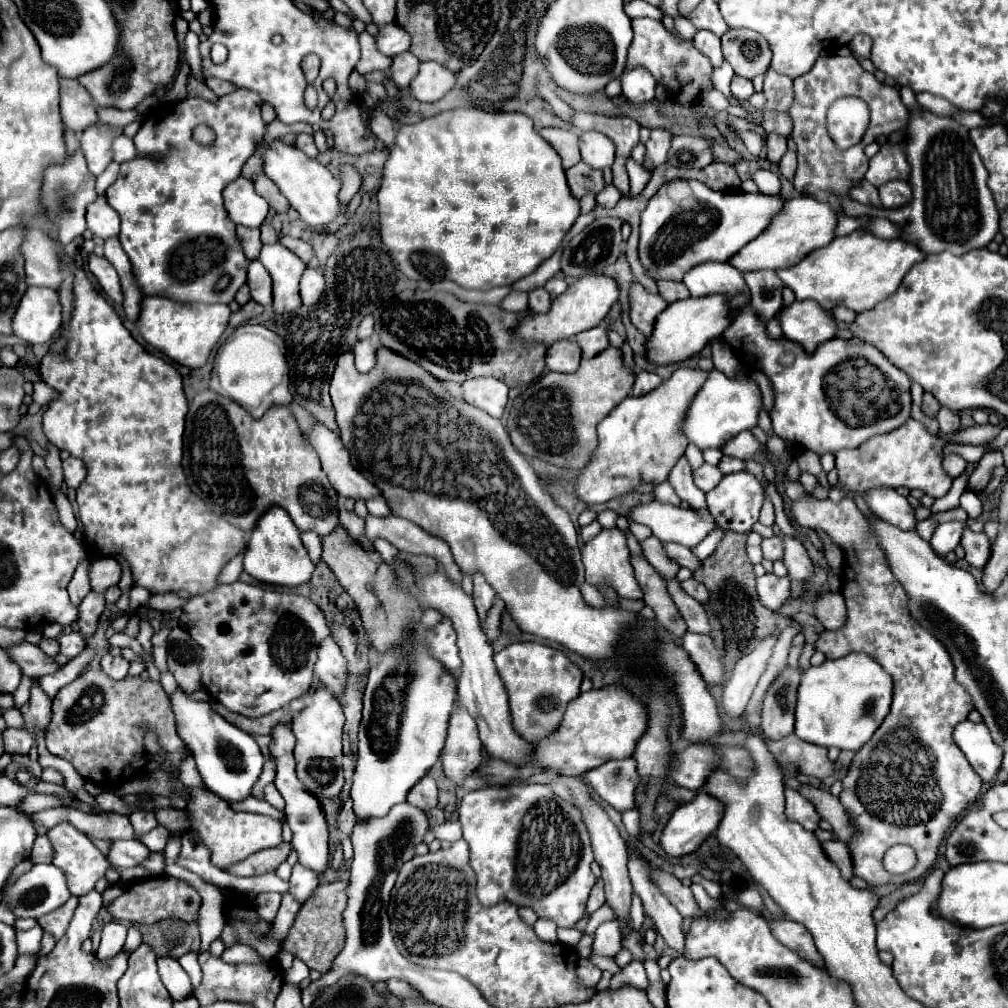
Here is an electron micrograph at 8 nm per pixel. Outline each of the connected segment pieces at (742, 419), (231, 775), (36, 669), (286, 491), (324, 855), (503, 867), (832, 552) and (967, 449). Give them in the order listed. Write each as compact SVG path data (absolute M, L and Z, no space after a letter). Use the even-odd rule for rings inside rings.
M714 368L704 386L700 388L700 392L696 394L682 430L688 436L688 440L696 444L700 450L722 448L738 432L756 428L760 410L762 410L760 388L750 376L746 376L746 370L742 370L742 374L736 378L728 378L724 372Z
M178 688L170 696L170 704L176 714L178 734L184 740L184 744L192 748L196 770L200 772L204 786L226 802L242 802L248 796L252 796L252 788L258 782L264 764L264 756L256 740L250 734L226 722L218 712L210 708L210 704L192 700L182 688Z
M14 644L10 648L4 648L10 656L10 660L14 660L20 668L24 676L30 678L42 678L46 674L52 674L54 670L58 670L60 666L52 662L50 656L46 656L38 646L34 644Z
M210 390L198 392L190 402L186 416L182 466L194 494L198 494L212 512L246 532L250 532L262 512L274 504L282 506L302 532L312 530L320 536L326 536L338 526L338 494L328 482L318 454L306 444L306 440L302 440L302 430L288 408L270 408L266 416L254 420L232 400L226 400L224 396L218 396Z
M290 722L286 724L276 724L272 728L272 742L270 742L270 756L276 762L276 788L282 794L284 802L286 802L286 822L292 828L294 836L292 836L292 848L298 852L298 862L310 870L314 870L316 874L322 874L328 868L328 828L326 828L326 820L320 808L320 802L306 792L304 784L298 780L296 776L296 762L294 762L294 734L290 728Z
M508 784L508 786L486 786L486 788L480 788L480 790L474 790L474 792L468 792L460 806L458 806L458 820L462 824L462 838L468 842L470 846L470 866L472 870L476 872L476 878L478 878L478 886L476 886L476 894L478 894L478 900L484 904L484 906L494 906L498 904L498 900L502 902L512 902L516 906L526 906L526 908L532 908L536 912L538 918L548 918L548 920L554 920L560 928L574 928L574 924L578 920L584 918L586 914L586 902L588 902L588 896L590 896L590 890L592 886L596 884L596 876L592 874L590 870L590 864L594 860L594 854L592 854L592 846L590 846L590 836L586 832L586 826L582 824L582 818L580 818L580 810L574 808L574 804L558 798L546 784Z
M816 530L818 532L818 536L822 536L822 542L826 544L826 550L824 550L824 554L826 554L826 558L828 558L828 562L830 562L830 566L834 568L834 570L840 570L842 568L842 552L830 542L830 536L824 532L824 530Z
M949 443L944 447L942 454L943 456L946 456L946 454L949 454L950 452L962 454L962 458L964 458L966 462L978 462L978 460L980 460L988 450L986 450L986 446Z

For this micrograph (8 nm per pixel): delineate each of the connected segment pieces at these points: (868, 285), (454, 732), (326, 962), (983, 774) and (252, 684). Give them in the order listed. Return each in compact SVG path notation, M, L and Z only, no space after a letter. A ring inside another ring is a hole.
M856 230L848 236L838 236L824 248L810 252L792 268L782 268L776 272L780 280L794 290L796 300L816 300L822 308L832 310L834 306L848 306L854 312L866 312L874 308L874 304L892 296L908 270L926 260L926 252L922 252L916 244L906 240L884 240L868 230Z
M460 706L452 718L448 728L448 740L442 750L444 774L454 784L464 782L482 762L482 742L478 738L476 722L468 714L464 706Z
M332 882L332 884L320 884L312 898L302 904L300 912L296 914L296 920L292 928L288 930L288 936L282 940L280 950L292 952L296 958L300 958L310 970L318 970L320 974L326 974L332 968L334 958L344 948L346 940L346 928L342 920L342 912L346 908L346 886L350 882Z
M964 720L954 728L954 742L966 754L972 768L984 782L990 782L1002 764L1002 750L992 742L986 724Z
M246 582L220 584L210 594L190 598L182 608L178 624L202 648L202 688L214 700L220 700L220 704L224 704L228 710L250 718L274 712L286 706L290 700L300 698L308 692L312 684L312 668L316 664L318 646L324 638L330 636L324 614L310 598L294 592L262 590L258 584Z

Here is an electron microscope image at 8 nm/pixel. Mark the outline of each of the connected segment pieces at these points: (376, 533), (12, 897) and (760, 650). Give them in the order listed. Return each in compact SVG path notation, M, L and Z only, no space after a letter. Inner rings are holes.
M368 516L366 518L366 538L368 540L384 538L384 540L392 542L398 550L428 554L440 562L442 570L446 572L446 576L450 576L450 580L454 580L454 584L462 582L464 574L458 568L458 564L454 564L450 546L444 540L428 534L426 530L422 530L418 524L414 524L410 520L404 520L398 516L388 516L388 518Z
M34 864L34 868L20 876L4 894L18 918L40 918L42 914L60 908L72 896L66 888L66 874L54 864Z
M776 636L762 640L762 644L750 652L748 656L740 658L732 676L724 682L724 690L722 690L722 706L726 716L730 716L732 720L740 718L750 696L752 690L760 678L760 674L766 668L766 660L772 654L772 646L776 644Z

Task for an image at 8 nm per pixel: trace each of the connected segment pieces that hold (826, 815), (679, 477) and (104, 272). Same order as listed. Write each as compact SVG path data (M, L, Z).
M802 786L798 790L806 800L810 800L816 808L816 812L820 814L820 818L828 820L834 828L834 832L838 834L838 838L842 842L846 842L852 834L854 834L854 828L850 826L850 820L840 804L840 800L836 796L832 796L830 792L826 790L820 790L820 788L812 788L812 786Z
M682 456L676 466L670 470L670 476L668 476L668 482L670 486L676 490L676 494L688 502L692 508L696 510L702 510L706 508L706 498L704 498L704 492L698 490L692 482L692 470L690 470L690 464L686 460L686 456Z
M90 254L90 260L88 260L88 268L90 272L98 278L102 290L106 292L106 296L110 300L114 300L116 304L122 304L124 296L122 296L122 288L120 288L120 278L118 278L118 272L114 270L114 266L106 260L106 258L98 258L96 254Z

